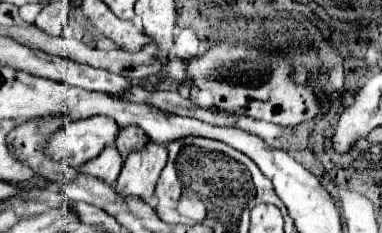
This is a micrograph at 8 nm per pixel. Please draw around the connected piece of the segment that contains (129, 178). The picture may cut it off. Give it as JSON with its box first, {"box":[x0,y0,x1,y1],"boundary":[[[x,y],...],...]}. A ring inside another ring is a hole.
{"box":[116,140,168,198],"boundary":[[[152,140],[144,150],[134,150],[128,154],[120,178],[116,182],[116,192],[122,196],[140,196],[150,198],[154,194],[158,176],[166,166],[168,150],[164,146],[154,144]]]}

